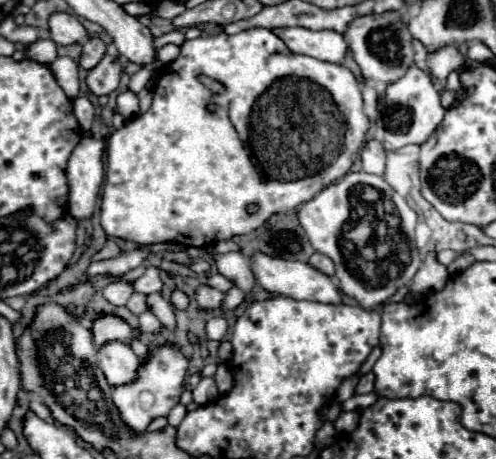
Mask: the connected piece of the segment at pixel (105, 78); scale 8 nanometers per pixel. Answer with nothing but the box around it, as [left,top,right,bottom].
[86,55,122,95]

